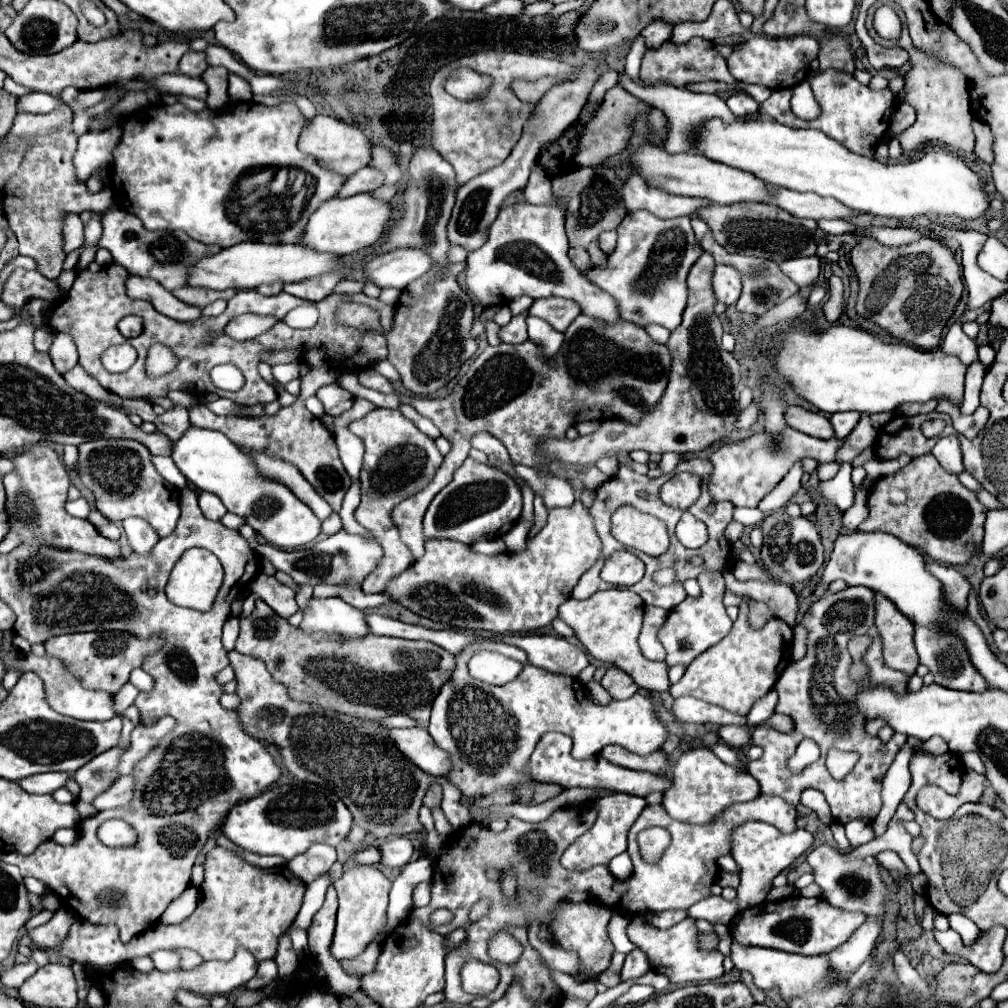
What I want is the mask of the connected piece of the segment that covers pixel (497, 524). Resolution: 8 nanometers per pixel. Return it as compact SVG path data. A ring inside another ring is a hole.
M466 458L466 462L454 472L454 480L430 502L424 514L424 538L446 538L448 524L448 528L454 528L454 538L450 530L448 540L474 544L484 534L506 534L518 522L520 512L522 494L516 480L498 468ZM470 522L474 522L474 530L470 528Z

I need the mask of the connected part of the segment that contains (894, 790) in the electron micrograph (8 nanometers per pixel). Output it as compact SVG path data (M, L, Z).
M908 742L902 746L902 750L896 754L894 762L890 764L884 780L882 780L882 810L878 814L878 818L872 822L874 834L882 836L886 832L888 822L892 820L898 804L902 802L902 796L906 794L908 786L910 786L910 772L908 772L908 762L910 756L914 752L914 746Z

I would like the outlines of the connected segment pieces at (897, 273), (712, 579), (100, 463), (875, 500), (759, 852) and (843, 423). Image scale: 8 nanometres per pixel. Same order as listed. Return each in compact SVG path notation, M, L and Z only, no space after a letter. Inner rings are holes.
M928 236L906 246L884 246L872 238L858 238L850 262L858 276L856 312L898 340L922 350L938 350L944 326L964 288L954 252Z
M702 572L697 580L702 588L702 594L698 598L688 596L684 602L680 602L676 608L672 608L666 622L658 630L658 640L666 650L664 662L668 664L668 668L672 668L676 664L688 666L704 650L718 644L732 628L732 620L728 618L726 608L722 604L722 596L724 596L722 574L720 572Z
M90 440L78 446L76 472L82 484L92 490L96 508L112 522L140 516L160 534L168 536L178 522L178 488L166 482L152 464L152 454L134 440Z
M918 456L892 476L878 478L870 488L868 508L870 514L858 530L888 532L904 544L926 552L932 560L952 566L966 564L970 560L970 554L966 552L968 540L976 540L978 546L982 544L984 518L988 512L978 502L976 494L960 484L958 476L948 474L938 466L934 456Z
M746 822L742 826L736 826L732 830L732 858L740 866L740 878L742 878L738 888L740 910L764 902L772 878L778 876L782 870L786 870L798 856L802 856L812 846L812 842L814 838L806 830L786 834L776 826L764 822Z
M836 412L836 414L832 414L830 422L834 426L836 438L848 436L854 430L854 426L858 424L858 420L860 420L860 412Z

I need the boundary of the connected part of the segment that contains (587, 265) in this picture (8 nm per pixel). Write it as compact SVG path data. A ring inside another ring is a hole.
M570 248L570 258L574 260L576 268L580 268L582 272L590 270L592 268L592 262L590 262L590 256L584 248Z

